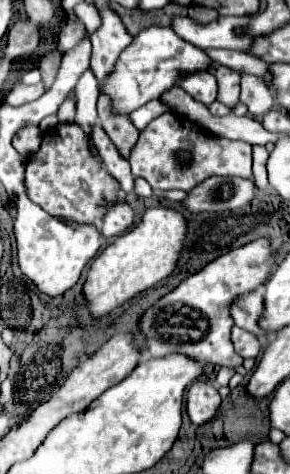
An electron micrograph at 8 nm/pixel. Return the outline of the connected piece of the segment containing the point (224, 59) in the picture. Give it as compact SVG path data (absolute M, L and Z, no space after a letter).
M214 48L206 50L206 54L212 60L216 60L218 64L228 66L236 72L252 72L252 74L258 74L264 80L268 80L268 84L272 82L272 74L268 72L268 64L260 58L254 58L254 56L248 56L242 52L228 52L228 50L214 50Z

